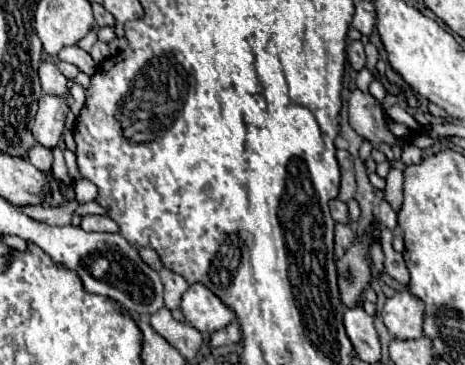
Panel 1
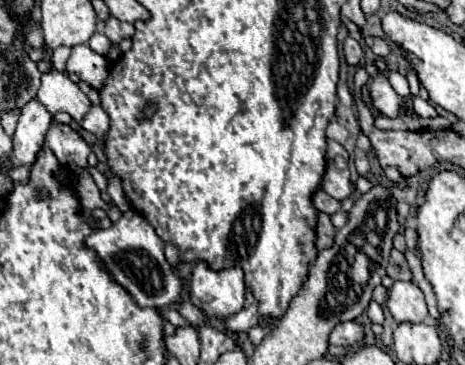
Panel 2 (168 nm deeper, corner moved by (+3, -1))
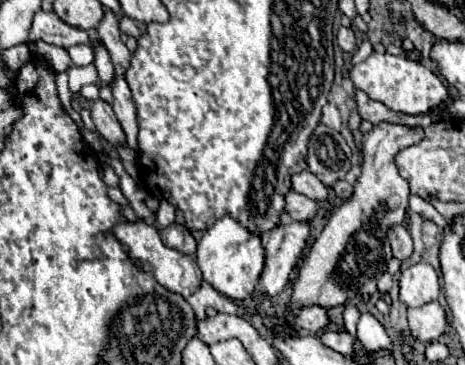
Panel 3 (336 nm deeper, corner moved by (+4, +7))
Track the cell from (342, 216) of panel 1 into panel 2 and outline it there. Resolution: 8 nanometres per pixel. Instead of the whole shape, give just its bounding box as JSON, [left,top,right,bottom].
[312,190,340,214]

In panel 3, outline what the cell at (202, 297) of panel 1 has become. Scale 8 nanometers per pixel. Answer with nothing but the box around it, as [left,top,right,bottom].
[195,216,265,302]

